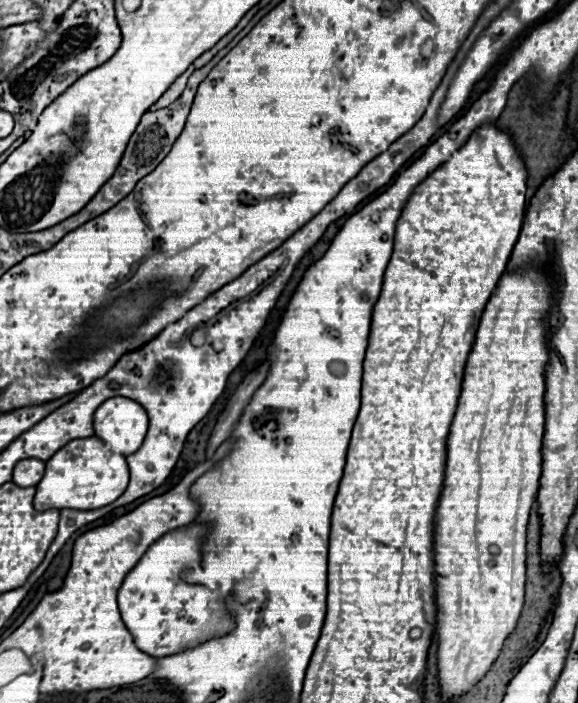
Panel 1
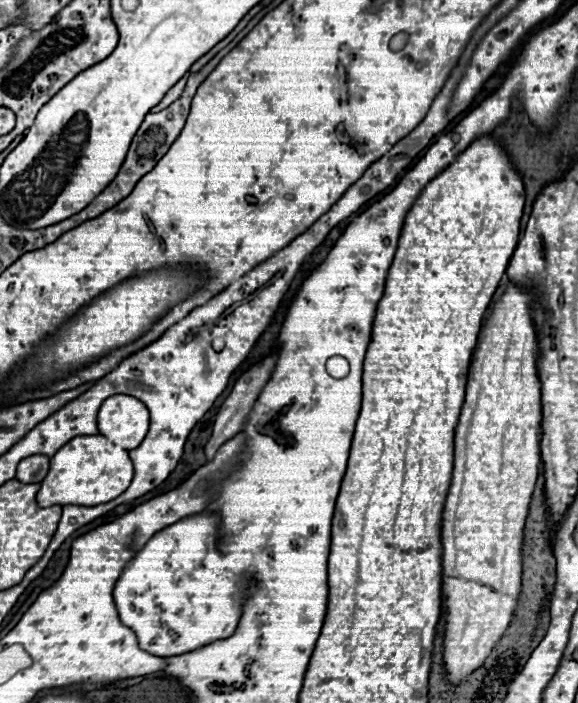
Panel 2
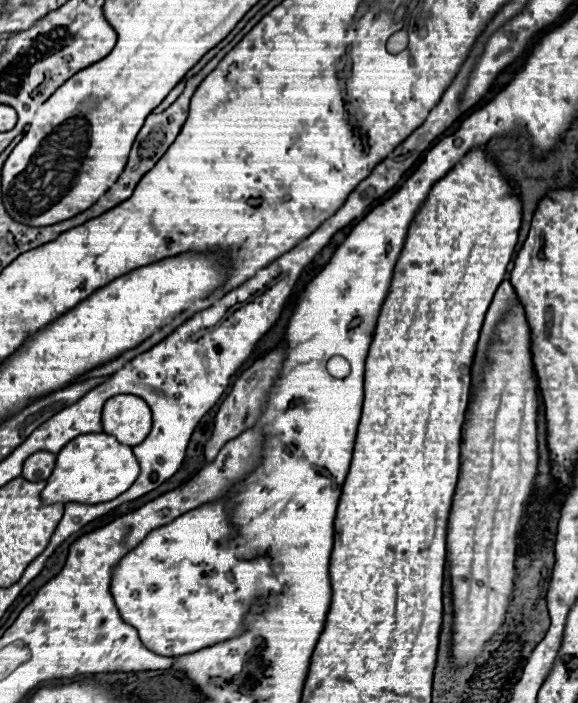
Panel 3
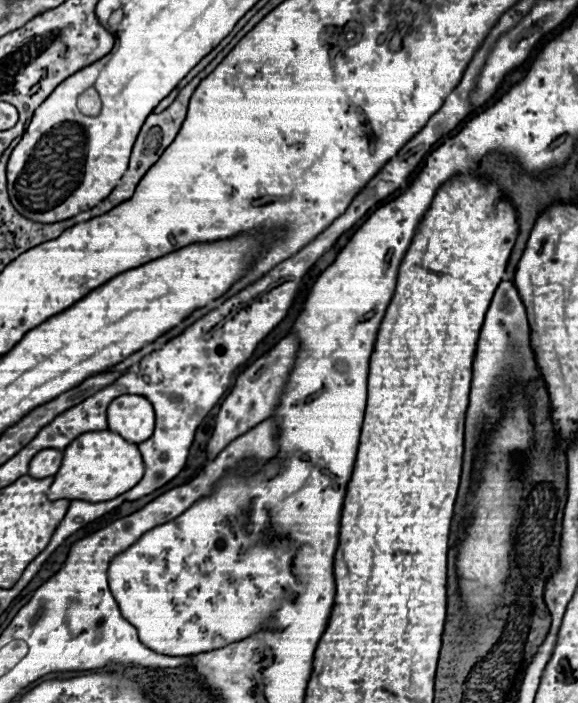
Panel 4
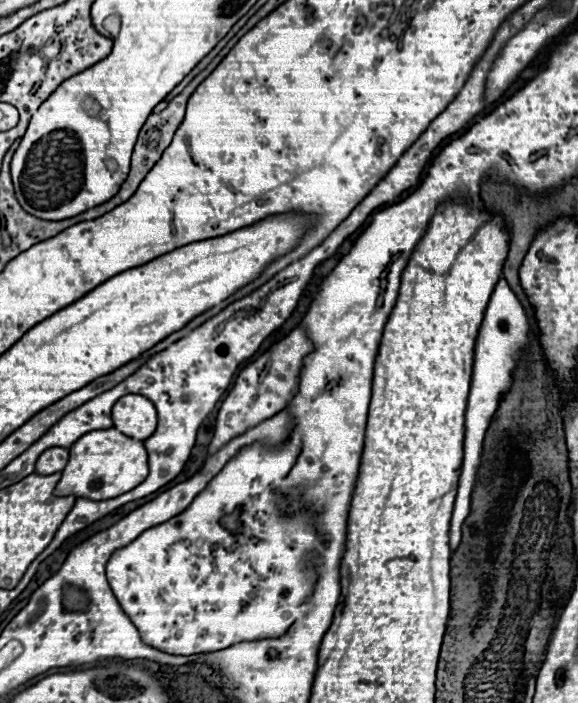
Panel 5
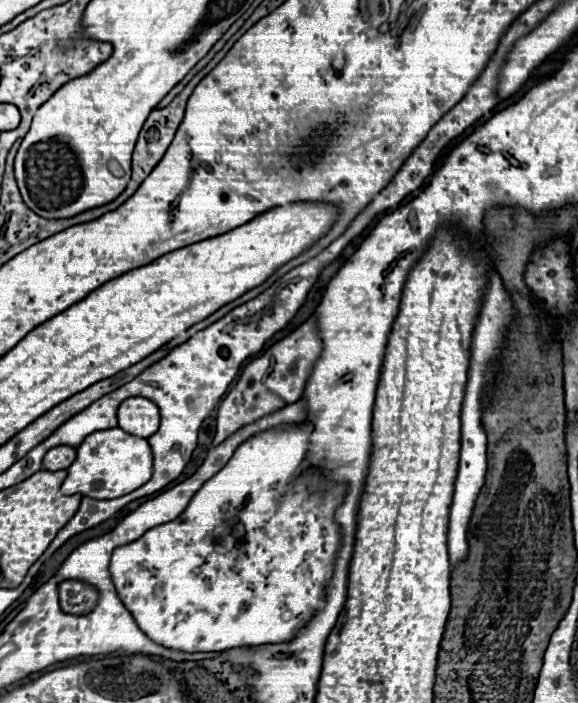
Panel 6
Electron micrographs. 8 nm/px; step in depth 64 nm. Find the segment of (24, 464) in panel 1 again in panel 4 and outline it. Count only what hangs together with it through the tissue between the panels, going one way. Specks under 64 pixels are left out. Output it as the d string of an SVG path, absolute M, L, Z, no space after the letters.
M42 450L32 458L28 474L36 476L36 478L54 476L60 470L62 458L64 458L64 452L60 452L60 450Z

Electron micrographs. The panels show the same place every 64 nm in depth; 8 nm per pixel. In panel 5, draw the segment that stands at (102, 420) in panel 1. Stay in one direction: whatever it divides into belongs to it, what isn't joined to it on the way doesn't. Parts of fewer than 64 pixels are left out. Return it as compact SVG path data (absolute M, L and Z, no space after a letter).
M128 394L120 398L112 408L114 426L120 432L128 432L128 436L136 436L138 440L146 440L156 430L156 408L154 404L138 394Z

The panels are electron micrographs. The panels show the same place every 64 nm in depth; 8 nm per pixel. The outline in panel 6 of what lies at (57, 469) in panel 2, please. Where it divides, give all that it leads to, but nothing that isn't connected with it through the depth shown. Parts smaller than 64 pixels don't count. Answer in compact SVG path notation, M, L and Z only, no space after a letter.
M122 428L98 430L86 436L76 450L78 456L74 464L68 468L68 476L60 486L60 492L64 494L82 494L98 500L120 498L144 486L154 472L154 458L148 440L140 436L132 436Z

